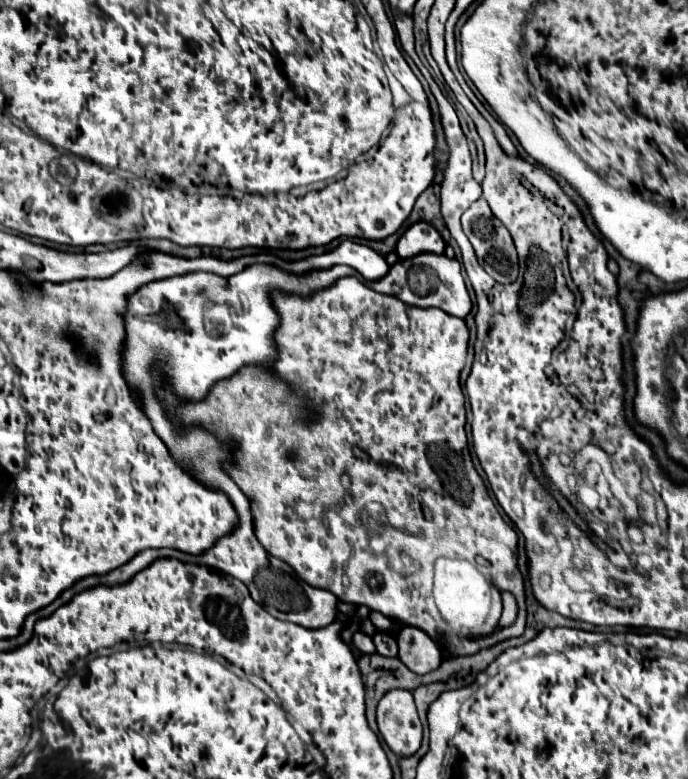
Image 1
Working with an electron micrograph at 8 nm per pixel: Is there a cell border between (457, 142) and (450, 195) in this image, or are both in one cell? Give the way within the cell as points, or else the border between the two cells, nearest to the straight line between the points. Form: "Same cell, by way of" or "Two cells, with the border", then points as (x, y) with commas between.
Same cell, by way of (455, 168)

